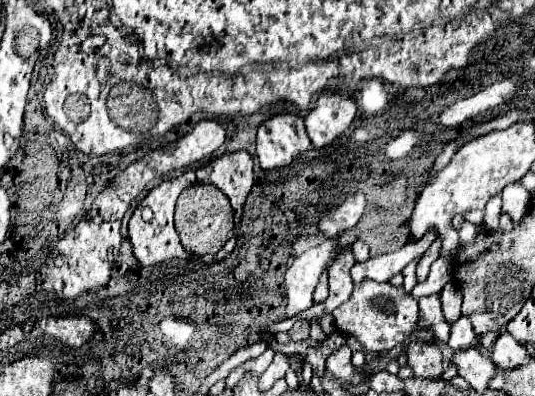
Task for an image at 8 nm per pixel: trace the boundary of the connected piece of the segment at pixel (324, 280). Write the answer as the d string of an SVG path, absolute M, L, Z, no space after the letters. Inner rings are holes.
M331 262L331 264L329 264L329 266L325 269L325 272L319 280L319 286L317 286L317 290L315 290L315 298L317 298L317 300L321 300L321 302L323 302L323 300L325 300L325 298L329 295L328 270L332 263L333 262Z

